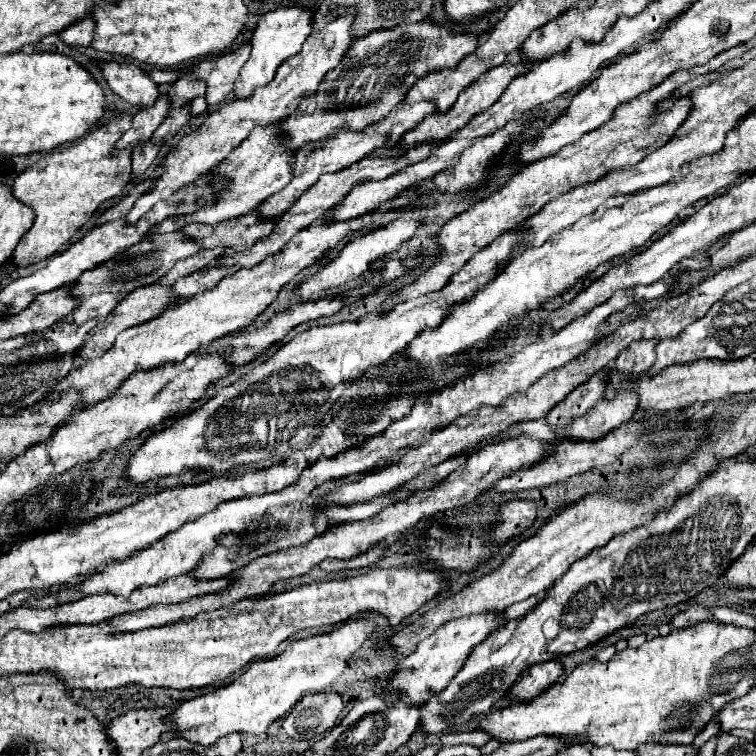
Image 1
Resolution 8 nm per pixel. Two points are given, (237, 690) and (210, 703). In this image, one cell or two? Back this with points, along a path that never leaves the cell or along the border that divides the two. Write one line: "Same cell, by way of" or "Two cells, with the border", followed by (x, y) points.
Same cell, by way of (223, 701)

